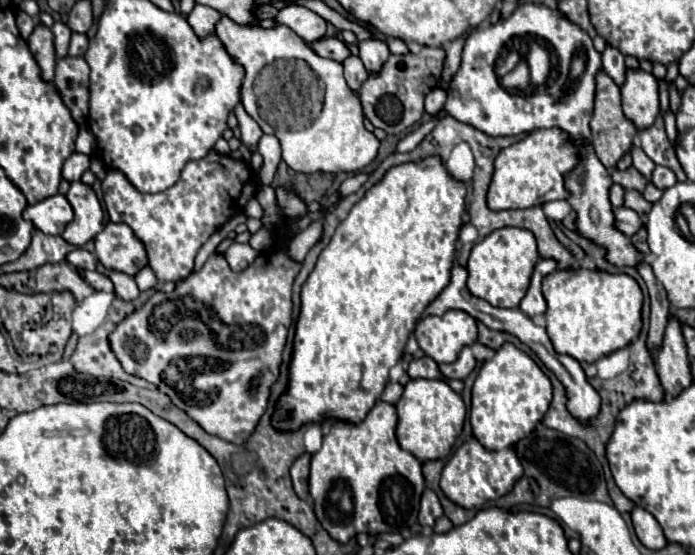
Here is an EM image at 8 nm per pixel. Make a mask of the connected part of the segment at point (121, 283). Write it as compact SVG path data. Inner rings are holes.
M98 262L98 266L96 266L96 270L102 272L102 274L106 274L106 276L112 280L114 292L116 292L122 300L134 300L134 298L138 298L140 290L138 290L138 286L136 286L136 282L134 282L132 276L122 274L122 272L116 272L116 270L110 270L110 268L104 268L100 262Z

